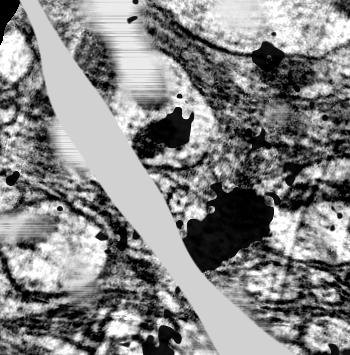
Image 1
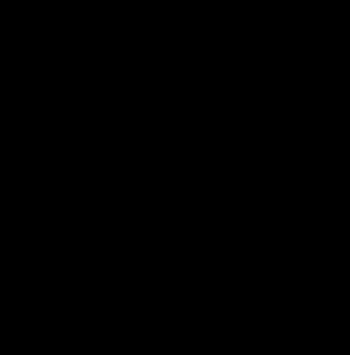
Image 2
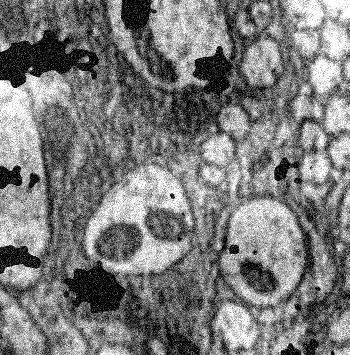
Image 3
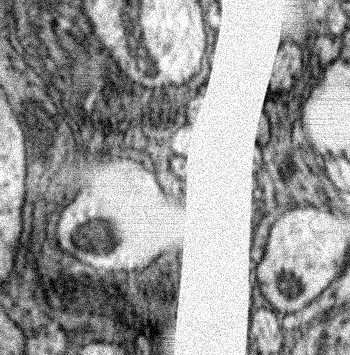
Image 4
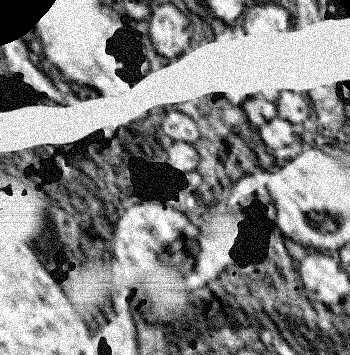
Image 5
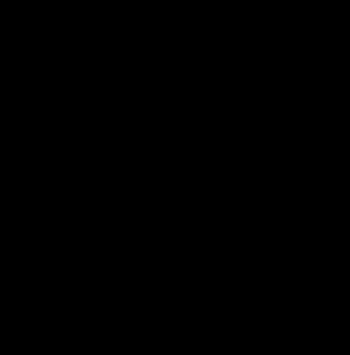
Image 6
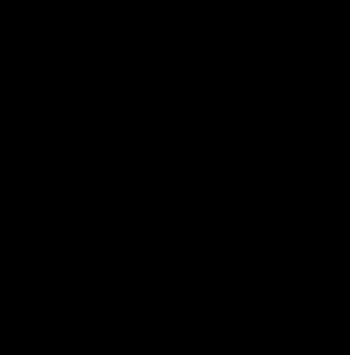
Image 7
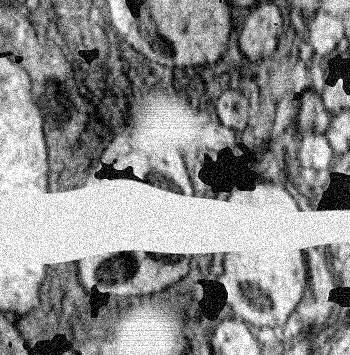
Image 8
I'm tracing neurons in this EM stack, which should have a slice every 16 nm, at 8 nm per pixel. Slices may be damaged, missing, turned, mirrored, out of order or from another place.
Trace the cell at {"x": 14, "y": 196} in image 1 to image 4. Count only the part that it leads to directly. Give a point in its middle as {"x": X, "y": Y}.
{"x": 264, "y": 330}

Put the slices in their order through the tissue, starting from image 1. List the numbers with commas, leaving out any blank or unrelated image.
1, 8, 3, 4, 5

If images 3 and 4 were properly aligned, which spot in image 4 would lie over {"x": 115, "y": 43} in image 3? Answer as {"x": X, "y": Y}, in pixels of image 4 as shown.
{"x": 99, "y": 39}

